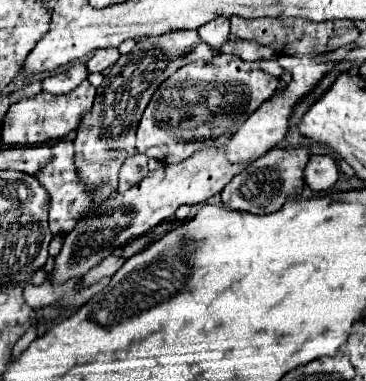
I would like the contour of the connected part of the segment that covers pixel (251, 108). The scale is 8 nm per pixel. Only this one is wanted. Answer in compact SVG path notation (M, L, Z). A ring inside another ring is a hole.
M221 54L211 62L191 62L171 74L167 82L155 90L137 128L137 152L145 154L147 158L155 158L161 164L177 164L201 148L225 146L233 136L231 132L235 132L265 100L269 100L277 86L279 78L261 72L253 62L243 62L235 56Z

